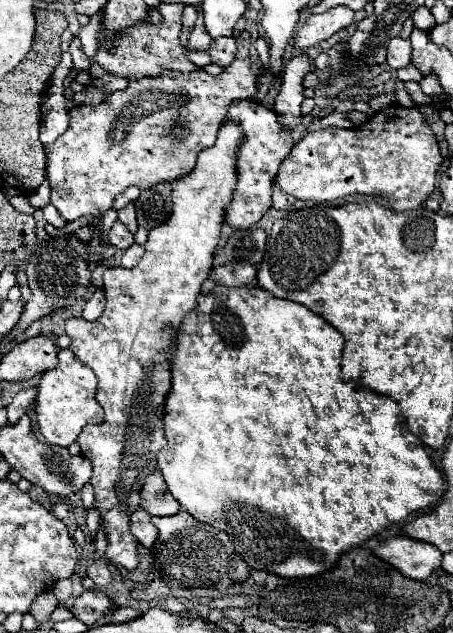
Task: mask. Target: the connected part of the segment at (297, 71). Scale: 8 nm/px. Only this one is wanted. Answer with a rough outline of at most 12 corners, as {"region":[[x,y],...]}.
{"region":[[307,54],[293,56],[283,68],[273,106],[293,128],[301,122],[303,78],[311,70]]}

